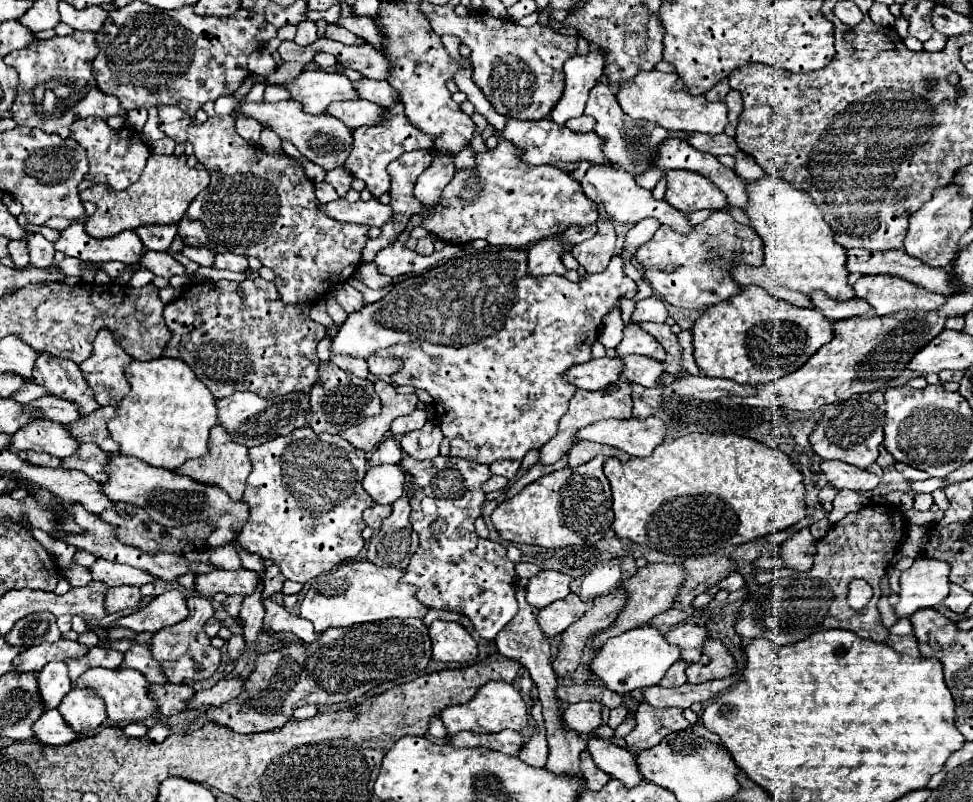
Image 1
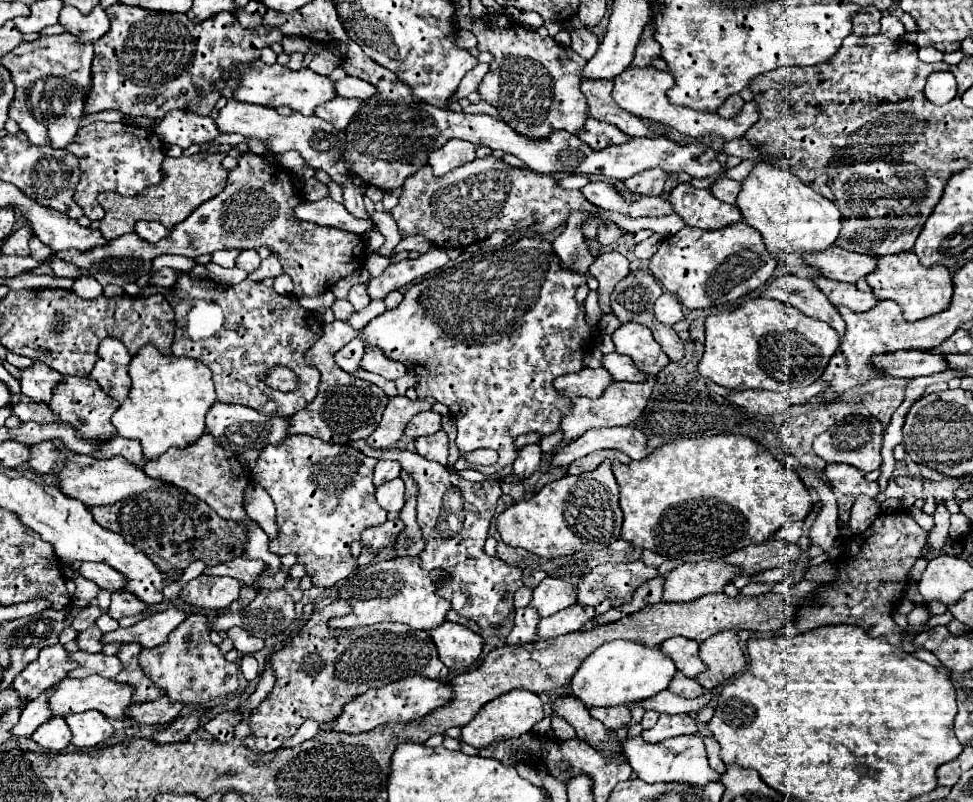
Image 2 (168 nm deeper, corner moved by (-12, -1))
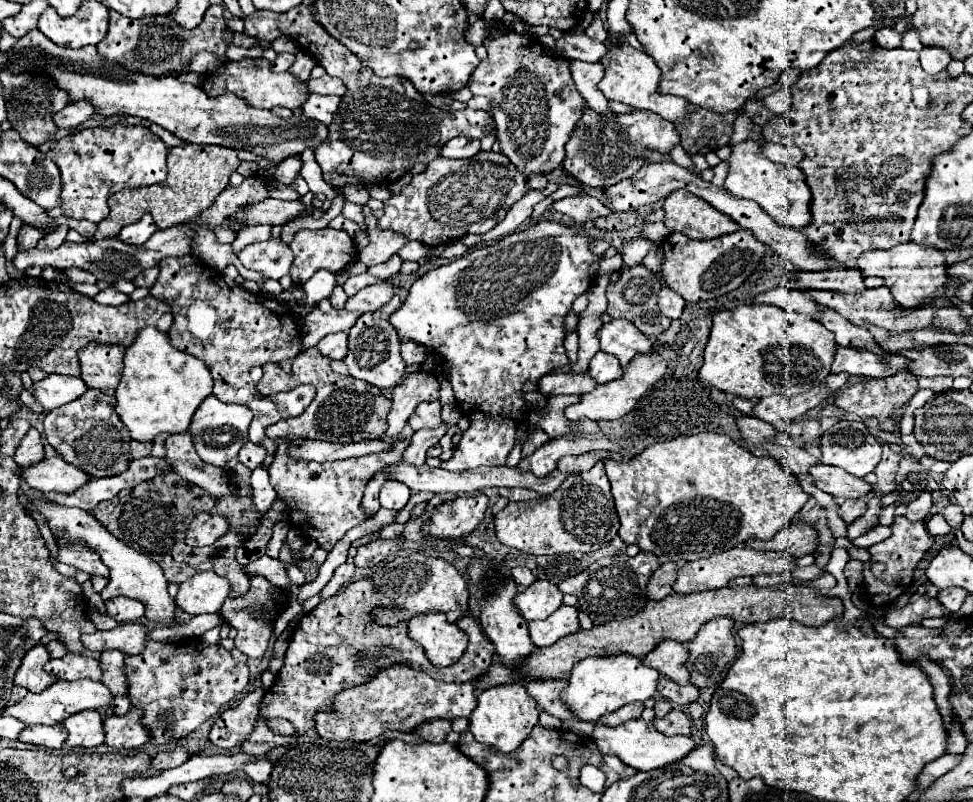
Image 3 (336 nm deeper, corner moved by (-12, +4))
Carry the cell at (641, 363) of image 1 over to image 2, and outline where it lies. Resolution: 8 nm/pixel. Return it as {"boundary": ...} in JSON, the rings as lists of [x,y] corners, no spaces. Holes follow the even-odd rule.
{"boundary":[[[618,352],[606,354],[602,366],[612,374],[614,380],[626,380],[626,382],[644,382],[648,378],[646,372],[638,372],[638,368],[628,360],[628,356],[622,356]]]}

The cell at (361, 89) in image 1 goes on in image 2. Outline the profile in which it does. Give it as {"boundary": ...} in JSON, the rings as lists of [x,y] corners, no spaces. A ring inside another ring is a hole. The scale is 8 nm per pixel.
{"boundary":[[[346,76],[344,80],[338,80],[338,82],[336,82],[336,92],[338,92],[338,96],[342,96],[342,98],[368,100],[368,96],[374,96],[374,94],[376,94],[376,88],[372,88],[372,84],[368,84],[366,80]]]}

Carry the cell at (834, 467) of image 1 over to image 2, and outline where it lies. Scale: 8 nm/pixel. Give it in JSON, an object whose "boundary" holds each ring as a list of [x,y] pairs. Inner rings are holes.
{"boundary":[[[828,464],[826,466],[826,480],[832,488],[840,490],[842,494],[860,496],[866,494],[870,498],[876,498],[880,492],[878,482],[868,482],[858,468],[852,468],[850,464]]]}

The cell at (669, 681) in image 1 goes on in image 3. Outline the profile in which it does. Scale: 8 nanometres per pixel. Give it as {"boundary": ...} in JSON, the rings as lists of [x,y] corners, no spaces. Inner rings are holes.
{"boundary":[[[664,675],[658,679],[658,687],[656,689],[658,689],[658,693],[662,697],[666,697],[668,701],[672,701],[676,705],[682,705],[682,707],[690,705],[700,695],[700,691],[694,685],[690,685],[690,683],[688,685],[676,685],[668,677],[664,677]]]}

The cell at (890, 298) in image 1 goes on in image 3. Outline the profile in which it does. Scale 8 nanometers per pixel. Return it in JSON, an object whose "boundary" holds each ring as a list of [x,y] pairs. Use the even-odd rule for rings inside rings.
{"boundary":[[[902,243],[886,251],[880,251],[880,249],[864,251],[858,257],[858,267],[866,277],[882,277],[886,287],[894,295],[896,303],[908,309],[920,305],[928,295],[940,291],[940,287],[948,283],[946,261],[942,251],[936,251],[934,247],[920,247],[916,243]]]}

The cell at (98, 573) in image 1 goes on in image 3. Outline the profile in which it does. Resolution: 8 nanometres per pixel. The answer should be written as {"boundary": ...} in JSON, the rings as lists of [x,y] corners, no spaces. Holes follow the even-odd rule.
{"boundary":[[[76,543],[76,547],[58,547],[58,557],[60,563],[72,565],[78,571],[86,571],[90,575],[102,575],[108,577],[108,567],[104,567],[100,555],[96,555],[94,551],[88,551],[88,547],[84,547],[84,543]]]}

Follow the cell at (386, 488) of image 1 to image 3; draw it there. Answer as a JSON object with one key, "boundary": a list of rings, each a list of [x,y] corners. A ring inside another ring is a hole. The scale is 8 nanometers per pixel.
{"boundary":[[[386,481],[380,489],[380,505],[386,507],[386,509],[396,509],[400,511],[408,499],[410,499],[410,491],[404,483],[398,483],[398,481]]]}

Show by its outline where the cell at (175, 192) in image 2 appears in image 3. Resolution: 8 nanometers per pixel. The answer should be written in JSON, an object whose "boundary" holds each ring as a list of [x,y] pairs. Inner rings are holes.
{"boundary":[[[184,143],[180,147],[172,147],[168,153],[168,177],[160,185],[150,185],[144,189],[124,189],[108,199],[110,215],[98,225],[94,239],[116,237],[122,227],[140,221],[142,215],[150,213],[158,229],[170,229],[184,223],[190,223],[200,215],[200,211],[208,209],[216,197],[228,187],[230,175],[238,169],[240,159],[234,149],[228,147],[196,147],[192,143]]]}

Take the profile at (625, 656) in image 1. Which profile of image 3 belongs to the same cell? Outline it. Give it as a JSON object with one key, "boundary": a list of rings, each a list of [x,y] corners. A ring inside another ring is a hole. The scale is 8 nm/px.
{"boundary":[[[610,655],[610,657],[588,657],[574,665],[568,679],[568,687],[560,693],[564,707],[568,707],[580,721],[598,723],[602,715],[612,713],[628,703],[646,701],[656,693],[660,673],[642,663],[632,655]]]}

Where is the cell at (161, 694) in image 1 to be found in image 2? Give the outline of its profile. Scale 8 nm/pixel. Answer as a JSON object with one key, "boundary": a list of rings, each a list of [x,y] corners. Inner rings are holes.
{"boundary":[[[162,696],[160,700],[154,700],[154,702],[132,704],[132,708],[128,708],[128,716],[140,724],[162,726],[172,722],[184,708],[186,704],[172,704],[172,700]]]}

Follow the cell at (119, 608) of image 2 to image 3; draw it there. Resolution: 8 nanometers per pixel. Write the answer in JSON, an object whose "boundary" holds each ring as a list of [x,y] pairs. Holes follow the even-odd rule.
{"boundary":[[[114,597],[106,601],[106,615],[116,619],[118,623],[132,623],[144,615],[144,605],[128,597]]]}

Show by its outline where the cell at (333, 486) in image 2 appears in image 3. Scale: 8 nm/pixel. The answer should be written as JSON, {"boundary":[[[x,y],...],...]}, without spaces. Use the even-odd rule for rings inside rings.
{"boundary":[[[276,439],[276,457],[268,469],[270,483],[278,493],[278,499],[288,505],[290,521],[294,527],[302,529],[302,537],[310,537],[318,543],[318,547],[330,551],[348,529],[368,519],[360,507],[366,483],[376,471],[402,461],[402,453],[406,451],[408,443],[410,439],[396,439],[388,451],[332,463],[300,463],[286,453],[290,443],[286,439]]]}

